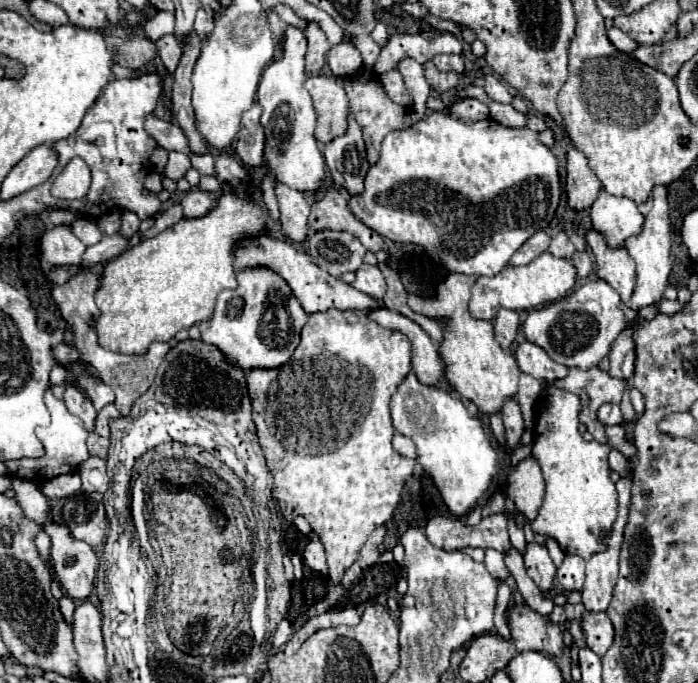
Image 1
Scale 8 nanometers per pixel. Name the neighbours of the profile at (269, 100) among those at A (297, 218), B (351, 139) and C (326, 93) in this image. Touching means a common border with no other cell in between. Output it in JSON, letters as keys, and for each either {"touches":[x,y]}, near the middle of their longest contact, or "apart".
{"A":{"touches":[289,186]},"B":{"touches":[324,159]},"C":{"touches":[313,109]}}

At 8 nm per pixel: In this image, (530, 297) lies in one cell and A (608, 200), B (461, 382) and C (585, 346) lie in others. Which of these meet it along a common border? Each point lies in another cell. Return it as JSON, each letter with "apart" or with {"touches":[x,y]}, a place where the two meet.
{"A":"apart","B":{"touches":[468,305]},"C":{"touches":[550,302]}}

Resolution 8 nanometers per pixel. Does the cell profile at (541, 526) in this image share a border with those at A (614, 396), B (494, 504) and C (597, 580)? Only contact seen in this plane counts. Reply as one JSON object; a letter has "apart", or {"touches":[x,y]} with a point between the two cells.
{"A":{"touches":[573,393]},"B":"apart","C":{"touches":[611,526]}}

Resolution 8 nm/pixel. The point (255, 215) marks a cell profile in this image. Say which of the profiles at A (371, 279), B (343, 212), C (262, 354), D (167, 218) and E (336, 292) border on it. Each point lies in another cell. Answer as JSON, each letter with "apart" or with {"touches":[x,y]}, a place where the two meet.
{"A":"apart","B":"apart","C":{"touches":[218,295]},"D":{"touches":[163,230]},"E":{"touches":[239,242]}}

